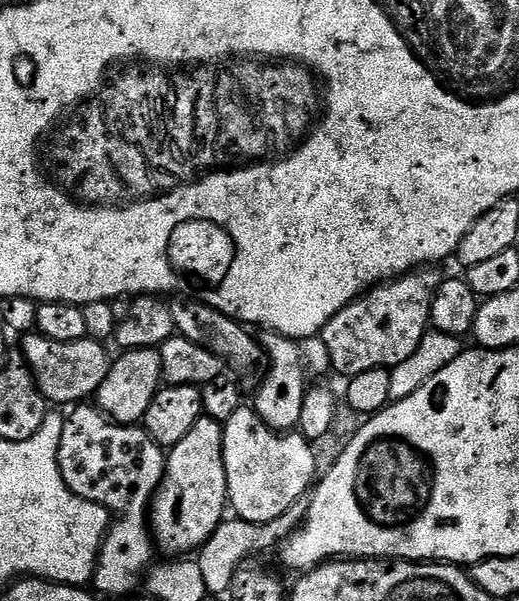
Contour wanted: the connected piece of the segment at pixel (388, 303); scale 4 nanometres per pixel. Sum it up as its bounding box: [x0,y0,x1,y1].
[320,269,442,377]

